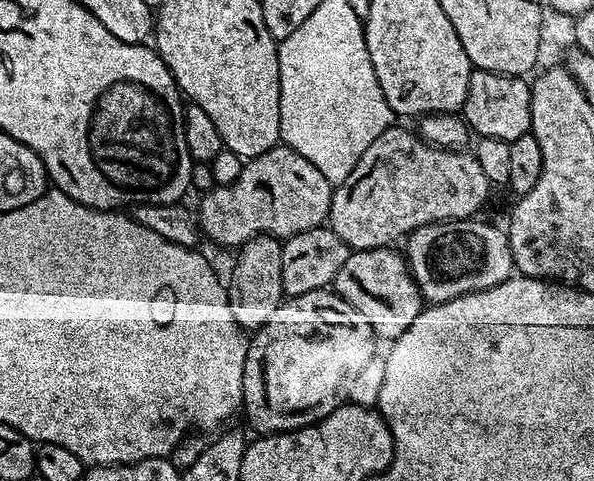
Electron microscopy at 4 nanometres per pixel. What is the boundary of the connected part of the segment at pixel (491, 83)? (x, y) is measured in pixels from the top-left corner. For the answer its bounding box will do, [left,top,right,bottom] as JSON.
[461,69,531,142]

